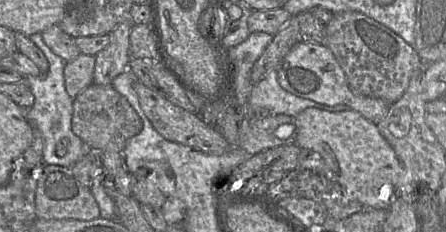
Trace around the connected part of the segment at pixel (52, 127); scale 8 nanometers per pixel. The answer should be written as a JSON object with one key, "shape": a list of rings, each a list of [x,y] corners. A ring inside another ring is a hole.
{"shape":[[[41,33],[33,34],[29,38],[45,55],[49,69],[47,73],[42,73],[40,76],[26,76],[22,82],[19,82],[27,84],[34,95],[34,104],[26,110],[26,117],[44,139],[43,164],[72,167],[83,156],[86,146],[82,139],[72,131],[73,99],[65,89],[64,67],[66,62],[50,50]],[[62,140],[67,142],[66,154],[58,156],[56,146]]]}

